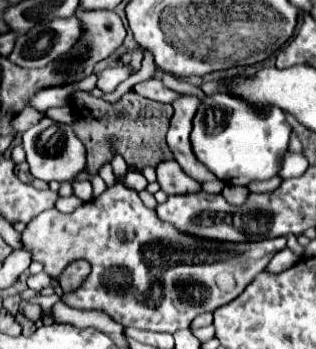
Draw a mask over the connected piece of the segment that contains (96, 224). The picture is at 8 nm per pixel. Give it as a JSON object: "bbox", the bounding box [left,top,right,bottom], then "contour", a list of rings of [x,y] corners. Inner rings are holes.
{"bbox":[21,179,285,333],"contour":[[[121,179],[115,187],[109,187],[103,195],[87,201],[69,215],[57,209],[39,213],[29,221],[21,233],[21,243],[25,251],[31,253],[31,261],[43,265],[43,271],[57,277],[65,265],[73,259],[87,259],[91,263],[89,277],[79,289],[63,293],[61,301],[77,309],[97,309],[107,313],[113,321],[123,327],[137,327],[149,331],[175,333],[177,329],[187,329],[189,323],[203,311],[215,311],[217,307],[233,301],[273,259],[275,253],[285,249],[285,237],[267,239],[261,243],[219,243],[189,237],[177,231],[173,225],[163,223],[155,211],[147,209],[133,189],[127,189]],[[181,291],[197,291],[197,301],[189,301]]]}

